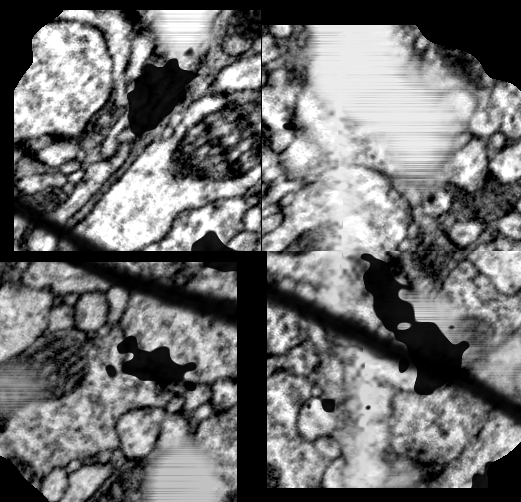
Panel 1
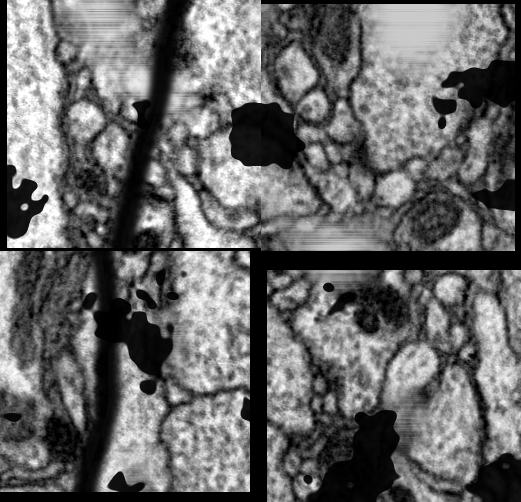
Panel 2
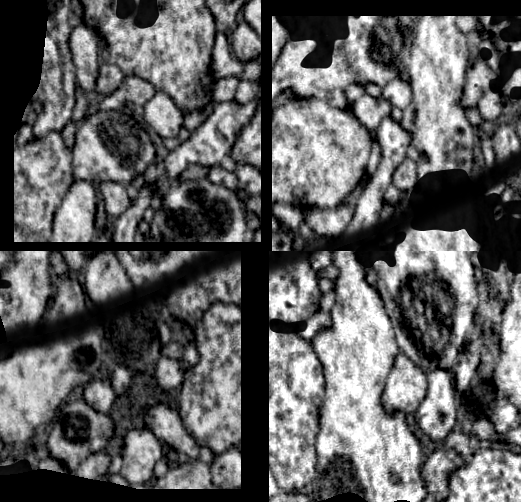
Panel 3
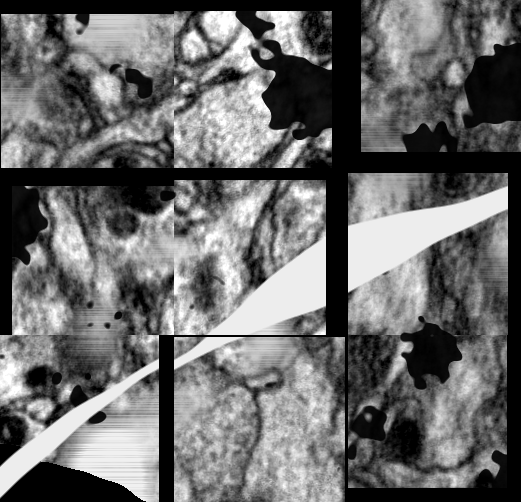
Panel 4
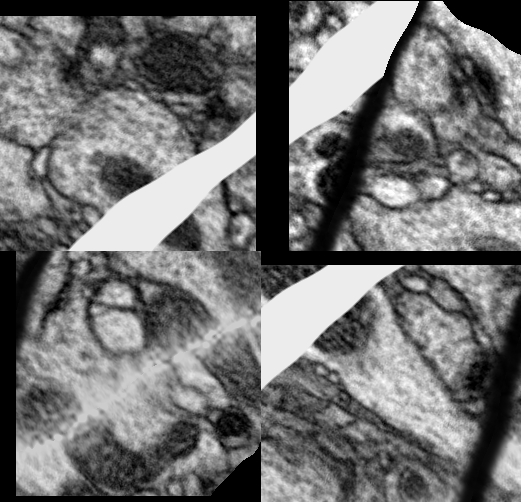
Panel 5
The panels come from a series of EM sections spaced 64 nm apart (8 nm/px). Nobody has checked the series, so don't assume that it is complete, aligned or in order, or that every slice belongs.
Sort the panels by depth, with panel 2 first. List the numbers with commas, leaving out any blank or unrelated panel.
2, 3, 4, 5, 1

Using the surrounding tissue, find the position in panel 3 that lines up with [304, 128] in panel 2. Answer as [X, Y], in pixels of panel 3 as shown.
[255, 68]

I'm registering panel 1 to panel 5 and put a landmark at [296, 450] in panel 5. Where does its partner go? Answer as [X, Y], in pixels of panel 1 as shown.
[98, 87]

